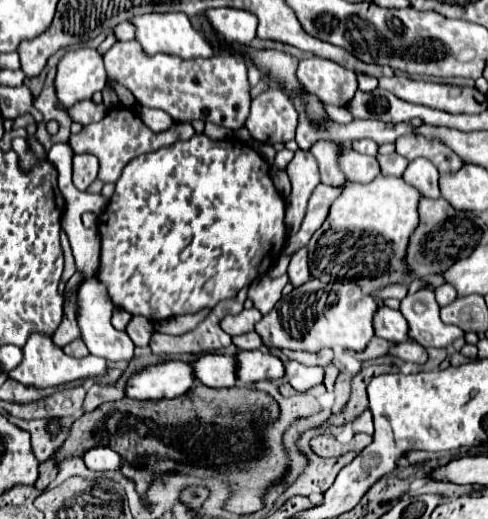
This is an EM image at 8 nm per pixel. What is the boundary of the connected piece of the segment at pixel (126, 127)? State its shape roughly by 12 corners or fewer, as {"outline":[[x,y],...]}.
{"outline":[[120,105],[70,135],[74,153],[100,161],[98,179],[116,183],[134,157],[186,141],[176,123],[154,133]]}

